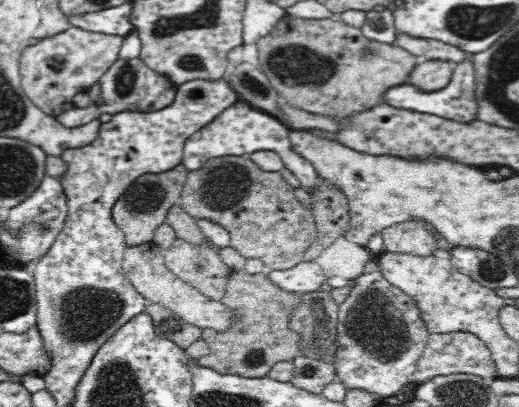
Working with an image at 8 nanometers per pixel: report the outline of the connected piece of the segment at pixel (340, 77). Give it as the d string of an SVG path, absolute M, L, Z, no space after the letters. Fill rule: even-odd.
M288 17L280 19L275 29L265 37L260 38L256 45L264 48L260 52L259 62L272 58L272 54L278 48L284 48L286 44L292 44L290 36L300 36L296 46L314 46L314 52L320 56L330 58L336 66L344 66L344 70L336 76L332 76L322 92L314 92L314 86L296 86L296 88L280 88L282 99L294 108L312 113L324 115L332 119L340 119L351 116L354 112L368 110L383 100L383 92L392 87L398 87L408 82L411 72L423 59L414 56L396 44L384 44L380 41L370 40L360 28L352 27L342 20L324 18L322 20ZM284 32L284 34L282 34ZM280 36L286 36L284 40Z

